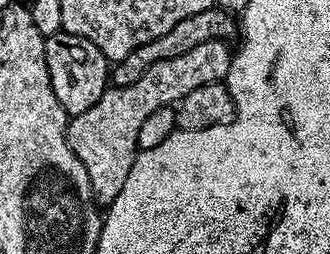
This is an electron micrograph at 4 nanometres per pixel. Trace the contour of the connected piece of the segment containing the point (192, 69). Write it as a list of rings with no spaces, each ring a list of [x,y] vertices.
[[[224,41],[199,43],[199,47],[187,51],[187,55],[163,59],[147,67],[147,71],[143,71],[143,75],[139,75],[139,79],[127,87],[113,85],[105,89],[103,95],[99,95],[99,103],[87,107],[87,111],[79,115],[69,117],[65,138],[71,151],[75,151],[78,159],[87,167],[98,206],[108,207],[115,195],[123,191],[123,183],[127,183],[127,175],[131,175],[131,167],[139,152],[139,127],[143,127],[144,121],[154,111],[176,106],[183,95],[191,95],[195,87],[207,87],[207,83],[216,81],[224,82],[234,58],[229,48]]]

